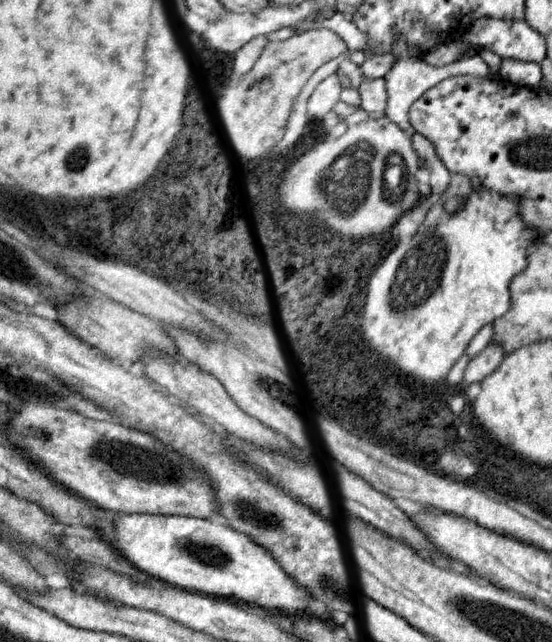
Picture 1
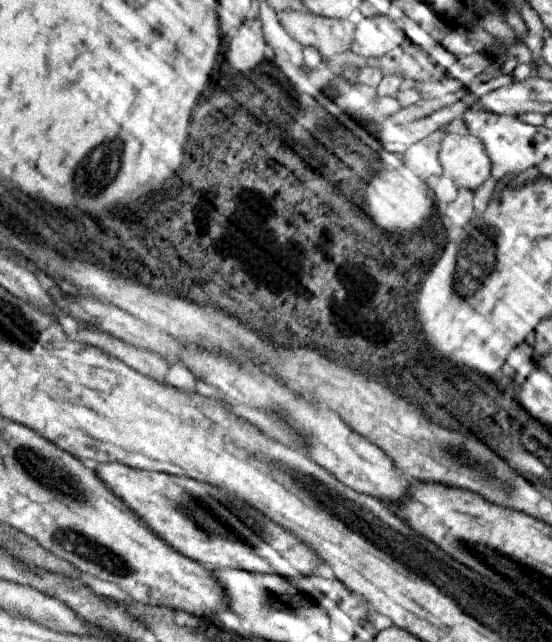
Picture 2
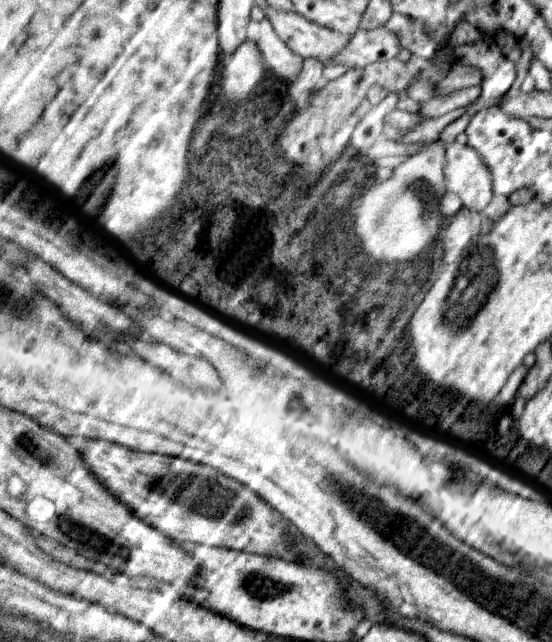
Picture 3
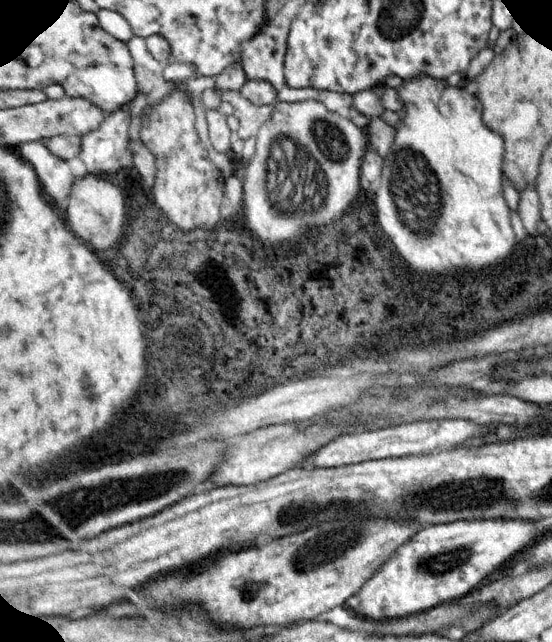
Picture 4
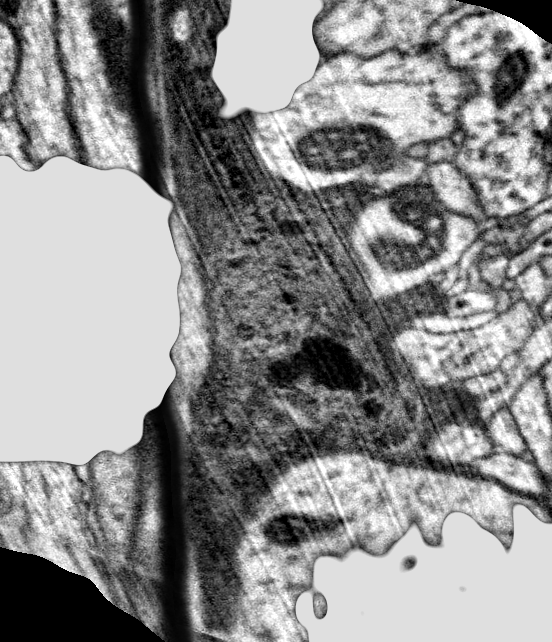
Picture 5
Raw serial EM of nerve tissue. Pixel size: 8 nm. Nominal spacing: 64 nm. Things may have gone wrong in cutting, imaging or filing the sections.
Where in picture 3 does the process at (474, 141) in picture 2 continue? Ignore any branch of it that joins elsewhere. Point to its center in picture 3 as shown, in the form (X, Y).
(464, 174)

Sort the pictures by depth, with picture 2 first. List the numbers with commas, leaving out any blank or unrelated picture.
2, 3, 5, 1, 4

